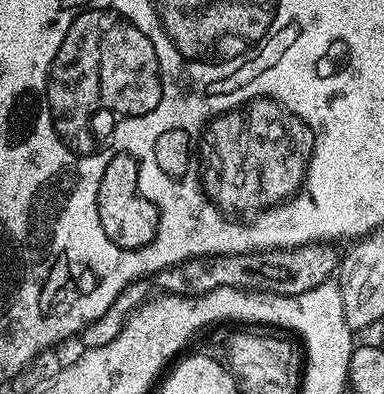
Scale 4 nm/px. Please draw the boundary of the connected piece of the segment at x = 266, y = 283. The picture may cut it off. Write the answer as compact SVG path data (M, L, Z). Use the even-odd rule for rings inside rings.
M330 243L301 245L295 249L271 249L264 253L243 253L236 257L204 257L184 261L173 269L153 274L152 282L159 294L179 293L182 297L199 297L220 287L252 289L259 293L278 293L282 298L300 295L327 284L340 265L340 253Z

